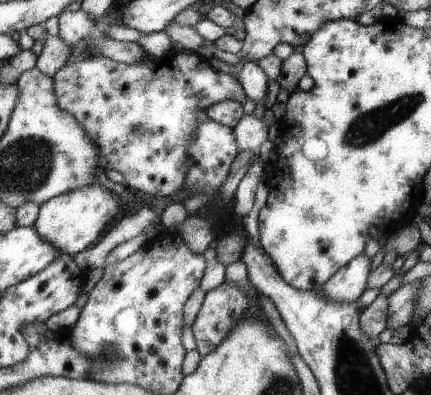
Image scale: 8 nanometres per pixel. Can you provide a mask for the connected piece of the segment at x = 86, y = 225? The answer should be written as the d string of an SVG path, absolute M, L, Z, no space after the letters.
M93 184L53 197L41 205L32 226L38 231L39 236L57 247L61 253L74 255L89 247L91 242L95 242L103 232L103 228L113 220L113 216L117 216L117 212L119 202L113 196L113 192L109 192L99 184Z

